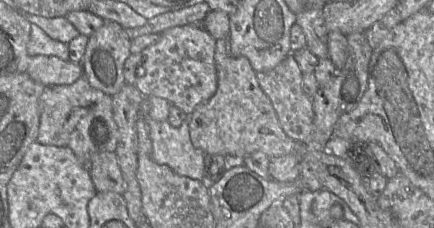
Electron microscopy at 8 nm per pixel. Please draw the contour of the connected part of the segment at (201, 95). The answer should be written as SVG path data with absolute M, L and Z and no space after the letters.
M189 24L167 29L161 33L160 40L141 52L144 63L139 66L143 76L136 80L136 87L144 97L156 96L168 100L187 114L191 114L201 103L209 100L217 90L217 71L215 65L216 39L199 24Z

